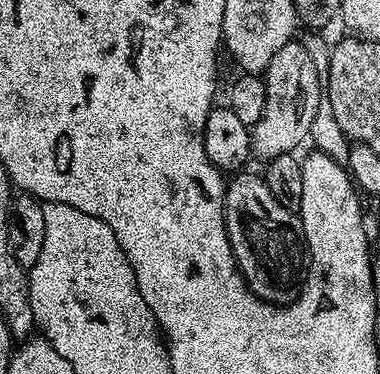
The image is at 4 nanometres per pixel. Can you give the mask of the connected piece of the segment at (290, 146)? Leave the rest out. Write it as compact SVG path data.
M295 40L289 42L268 64L264 72L266 80L266 103L264 104L264 116L256 120L256 124L250 131L250 148L255 155L258 154L262 160L269 160L280 156L281 154L295 153L299 148L298 145L304 143L310 137L310 129L324 106L324 78L318 74L318 66L314 63L314 58L310 55L310 50L306 46L301 46L301 41Z

